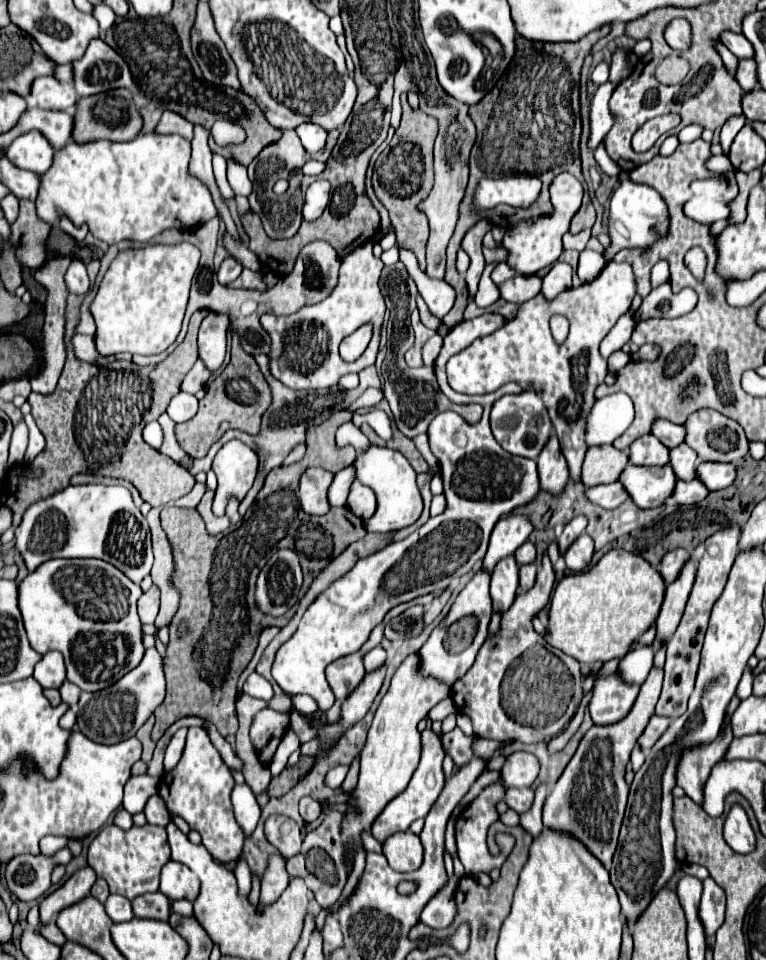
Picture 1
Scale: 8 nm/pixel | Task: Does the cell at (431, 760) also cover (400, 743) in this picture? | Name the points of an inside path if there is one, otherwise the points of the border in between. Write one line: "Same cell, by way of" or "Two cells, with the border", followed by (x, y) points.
Two cells, with the border (374, 820), (388, 805), (388, 802), (391, 802), (408, 787), (420, 763), (422, 753), (421, 733)

